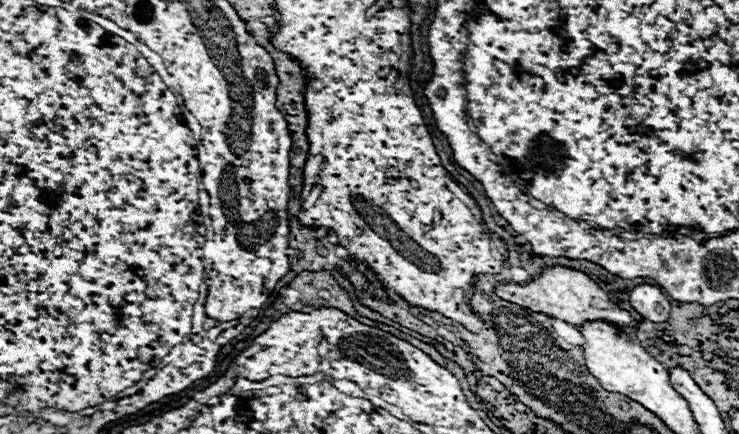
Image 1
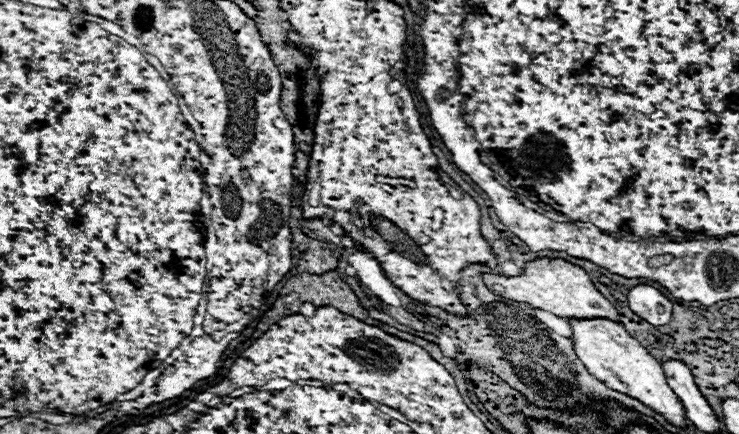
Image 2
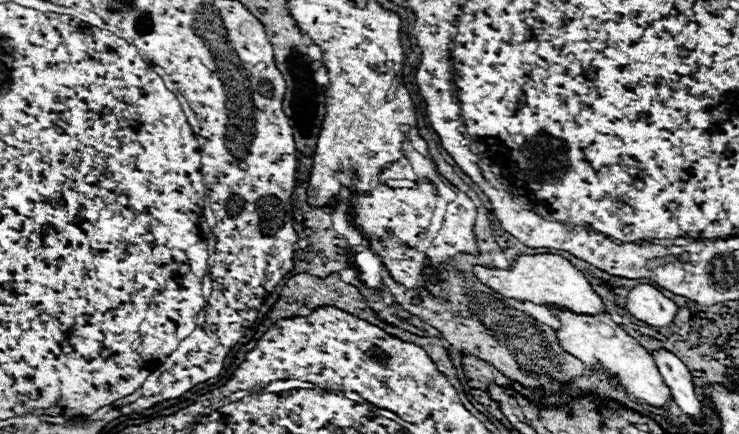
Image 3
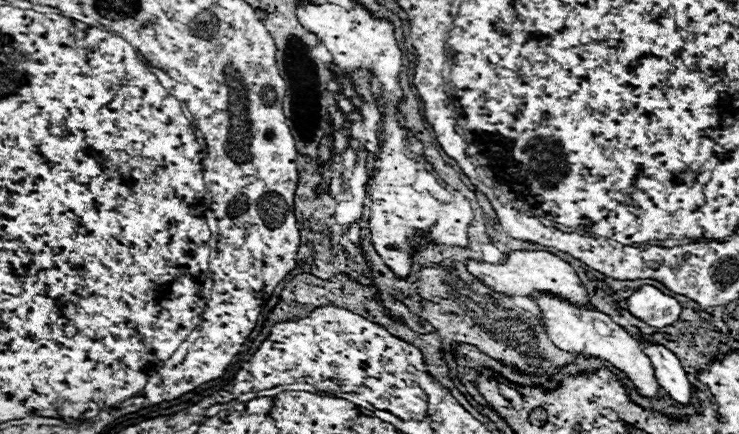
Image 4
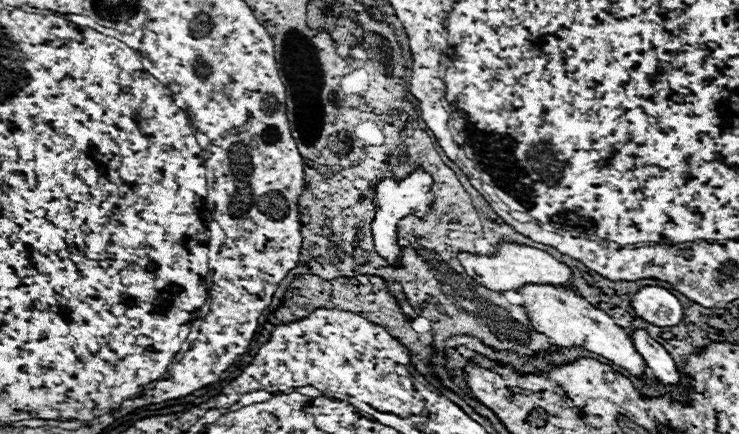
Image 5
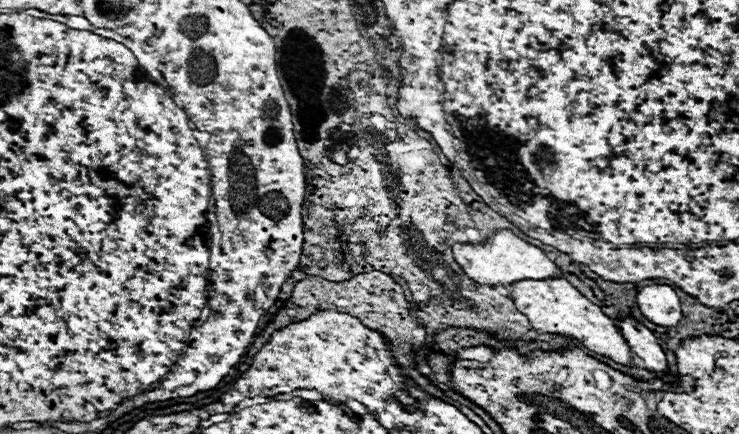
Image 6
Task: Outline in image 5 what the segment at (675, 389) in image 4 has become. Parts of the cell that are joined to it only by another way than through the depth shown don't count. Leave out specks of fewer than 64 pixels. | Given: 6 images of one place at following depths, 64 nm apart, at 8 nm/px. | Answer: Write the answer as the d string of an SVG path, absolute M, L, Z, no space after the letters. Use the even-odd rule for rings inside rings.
M628 330L628 334L638 354L642 354L642 358L646 360L646 366L662 384L680 384L680 372L672 356L654 338L650 338L646 330Z

